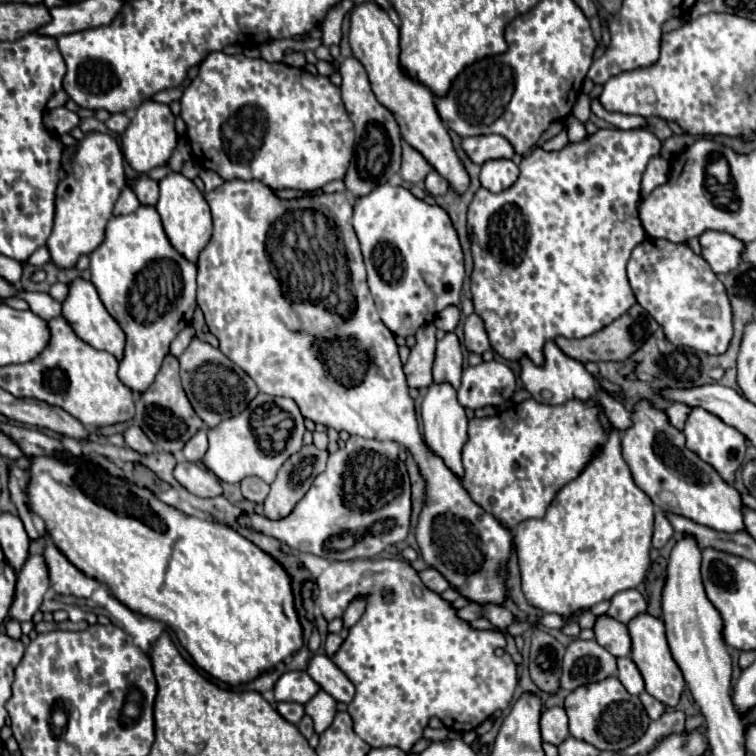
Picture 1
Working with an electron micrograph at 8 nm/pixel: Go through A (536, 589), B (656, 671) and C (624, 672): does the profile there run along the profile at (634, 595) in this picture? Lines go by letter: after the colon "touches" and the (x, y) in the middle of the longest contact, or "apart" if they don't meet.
A: touches (622, 590)
B: touches (635, 616)
C: apart

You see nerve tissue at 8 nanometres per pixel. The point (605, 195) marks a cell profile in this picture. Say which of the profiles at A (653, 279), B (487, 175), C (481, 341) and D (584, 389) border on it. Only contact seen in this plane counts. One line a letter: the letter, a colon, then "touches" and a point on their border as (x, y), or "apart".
A: touches (626, 269)
B: touches (506, 188)
C: touches (484, 328)
D: touches (543, 355)

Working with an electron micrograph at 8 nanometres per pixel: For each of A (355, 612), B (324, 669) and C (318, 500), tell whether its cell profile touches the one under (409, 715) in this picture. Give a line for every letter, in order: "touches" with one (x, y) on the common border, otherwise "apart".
A: touches (363, 611)
B: touches (345, 676)
C: touches (356, 558)

